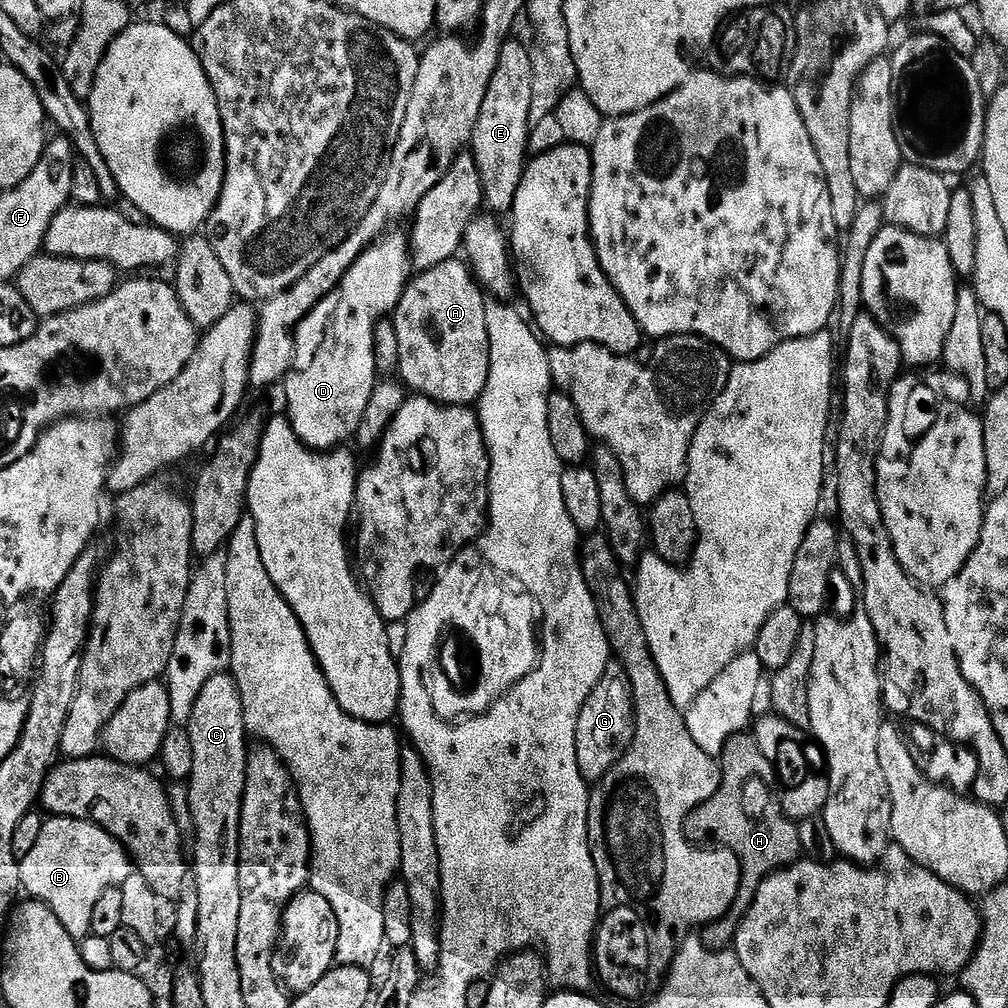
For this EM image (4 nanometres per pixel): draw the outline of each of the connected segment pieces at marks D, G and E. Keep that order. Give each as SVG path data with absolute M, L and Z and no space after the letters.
M400 230L389 231L364 251L354 266L346 270L339 286L326 299L318 302L312 313L296 327L296 357L292 360L291 372L282 381L282 389L284 400L288 403L286 415L294 434L298 434L298 438L310 449L336 450L347 445L344 443L355 437L362 414L366 414L366 402L370 402L370 394L378 383L374 366L376 321L395 313L414 272L409 237L396 231Z
M619 662L609 663L606 674L602 674L598 686L594 686L578 718L578 770L584 780L601 780L628 753L628 747L632 745L633 727L632 691L626 678L626 670Z
M509 38L498 56L498 70L490 78L490 90L482 101L478 122L472 131L470 155L476 159L484 191L484 204L492 214L511 213L522 174L529 159L530 94L532 93L532 53L529 45Z

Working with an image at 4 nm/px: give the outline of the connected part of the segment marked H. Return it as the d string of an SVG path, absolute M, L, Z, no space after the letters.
M755 735L732 736L730 742L726 742L723 754L718 757L718 763L720 765L718 790L706 803L698 805L693 812L688 814L684 820L684 836L693 846L719 846L721 849L732 852L740 859L740 893L738 898L722 919L707 925L702 932L702 943L706 950L727 952L735 945L736 931L740 928L741 922L744 921L745 914L750 910L756 897L756 891L762 886L762 882L772 873L779 872L781 868L796 863L797 860L801 859L802 853L799 827L780 811L780 805L775 799L772 801L772 788L764 776L773 775L774 769L771 760L766 758L766 754L762 754Z

